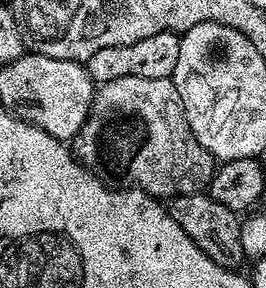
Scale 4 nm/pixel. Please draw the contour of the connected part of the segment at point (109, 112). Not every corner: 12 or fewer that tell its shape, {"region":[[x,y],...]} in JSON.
{"region":[[171,77],[93,92],[72,138],[105,185],[157,199],[218,168]]}

